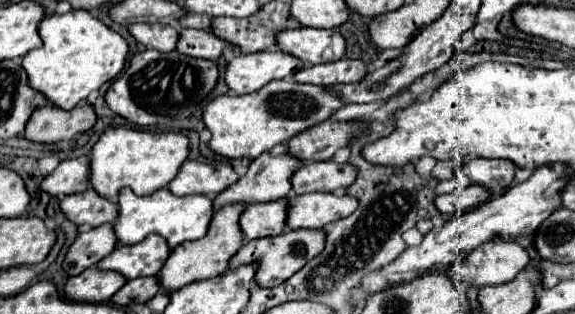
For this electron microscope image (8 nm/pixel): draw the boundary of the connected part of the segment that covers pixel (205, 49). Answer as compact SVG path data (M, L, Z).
M181 29L175 51L199 57L199 59L217 59L225 47L235 49L229 43L223 43L219 37L215 37L211 31L199 31L199 29Z

